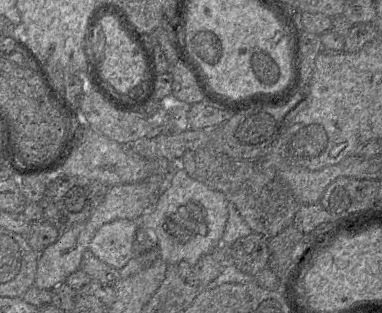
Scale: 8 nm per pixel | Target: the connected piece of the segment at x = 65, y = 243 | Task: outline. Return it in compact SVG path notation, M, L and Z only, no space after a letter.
M86 223L74 225L67 231L62 232L56 242L39 253L34 286L39 289L51 290L57 285L64 283L72 273L80 269L82 256L88 250L94 234L87 230Z

